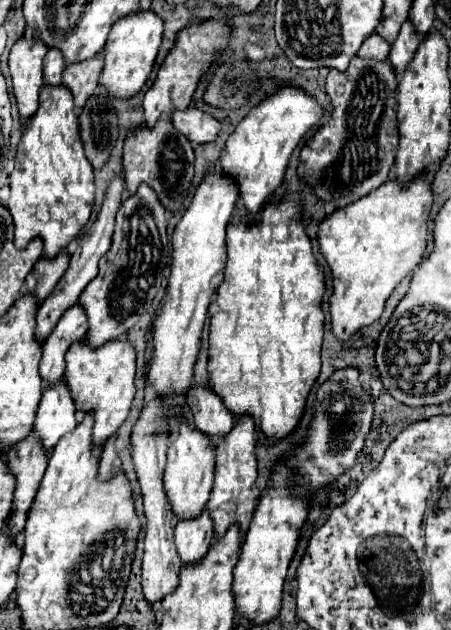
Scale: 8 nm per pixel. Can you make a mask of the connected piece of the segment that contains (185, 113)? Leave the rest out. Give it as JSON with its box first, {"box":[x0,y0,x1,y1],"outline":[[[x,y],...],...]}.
{"box":[172,106,220,144],"outline":[[[196,106],[172,112],[172,122],[194,144],[212,142],[220,130],[220,122]]]}

